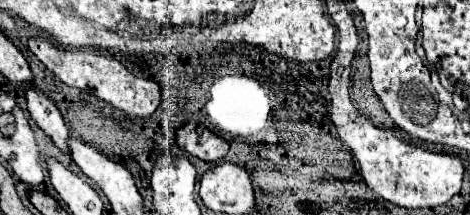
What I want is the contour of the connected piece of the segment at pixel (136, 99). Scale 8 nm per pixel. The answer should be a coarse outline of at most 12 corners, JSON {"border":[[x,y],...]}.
{"border":[[29,49],[63,83],[91,89],[129,117],[149,117],[161,87],[117,59],[63,51]]}

